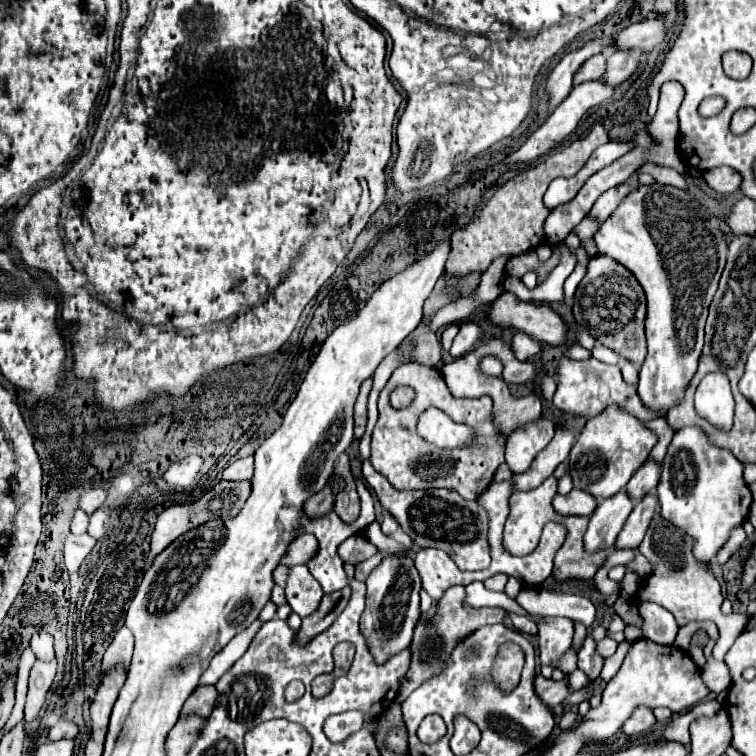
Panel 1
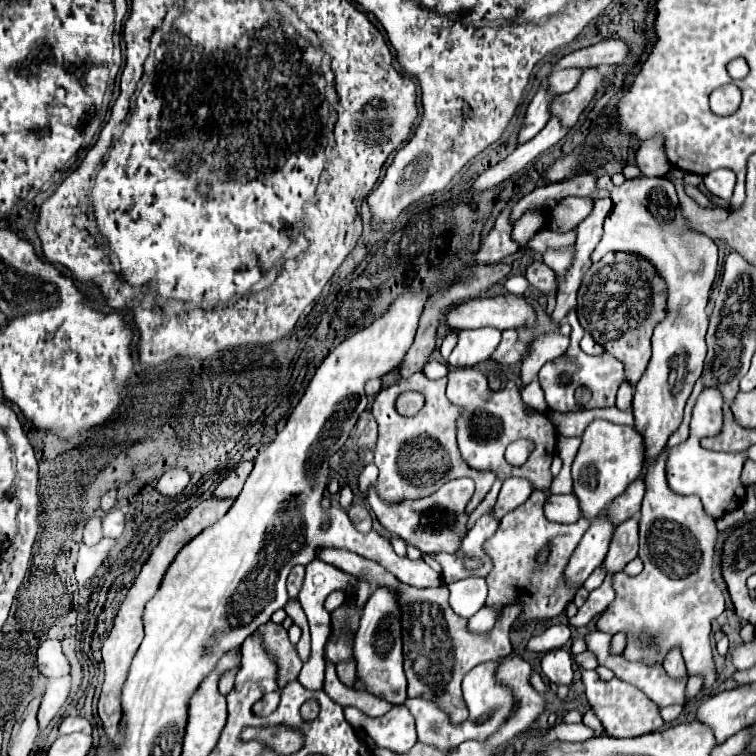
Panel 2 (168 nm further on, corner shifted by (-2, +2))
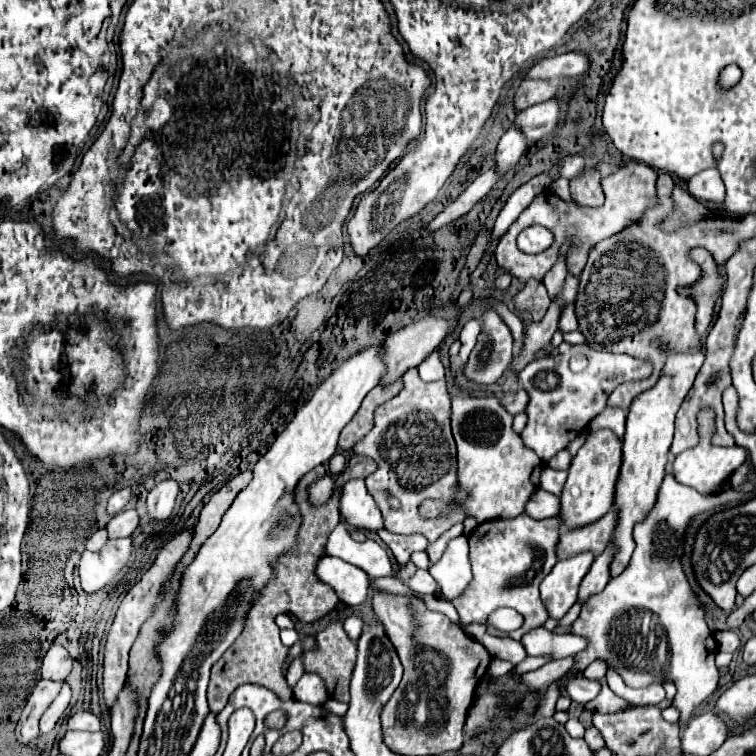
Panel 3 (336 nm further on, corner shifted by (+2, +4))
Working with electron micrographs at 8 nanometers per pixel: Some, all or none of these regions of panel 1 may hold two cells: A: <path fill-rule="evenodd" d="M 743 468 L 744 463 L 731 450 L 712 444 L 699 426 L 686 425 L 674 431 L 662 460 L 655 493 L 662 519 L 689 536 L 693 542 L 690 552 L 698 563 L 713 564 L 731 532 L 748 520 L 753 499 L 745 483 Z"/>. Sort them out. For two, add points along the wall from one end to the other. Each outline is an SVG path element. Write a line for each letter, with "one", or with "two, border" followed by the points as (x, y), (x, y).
A: one

